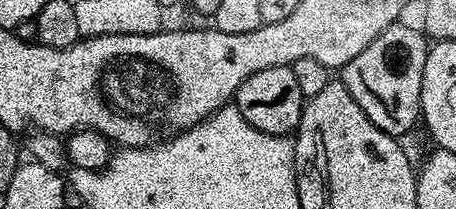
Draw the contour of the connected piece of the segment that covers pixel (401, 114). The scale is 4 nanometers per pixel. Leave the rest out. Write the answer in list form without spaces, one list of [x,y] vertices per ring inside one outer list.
[[[397,21],[342,68],[342,82],[350,97],[354,97],[362,113],[388,135],[404,137],[421,118],[422,69],[429,46],[429,40],[419,26],[407,27],[404,21]]]

